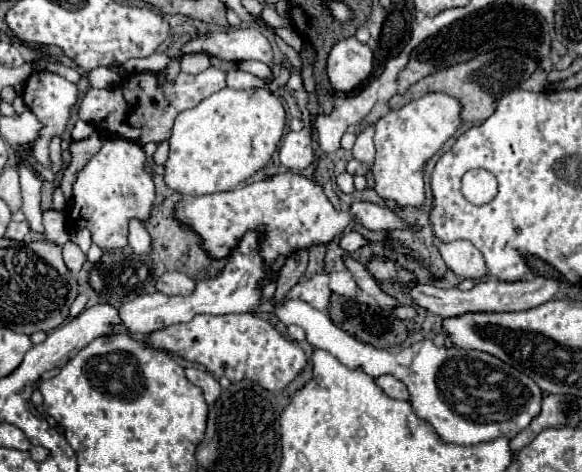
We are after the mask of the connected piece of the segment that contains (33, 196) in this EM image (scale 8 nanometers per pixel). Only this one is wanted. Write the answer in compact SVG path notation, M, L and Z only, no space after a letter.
M19 166L19 178L21 178L21 192L23 192L23 214L29 222L31 230L37 234L45 234L41 224L41 182L33 176L33 172L27 166Z

